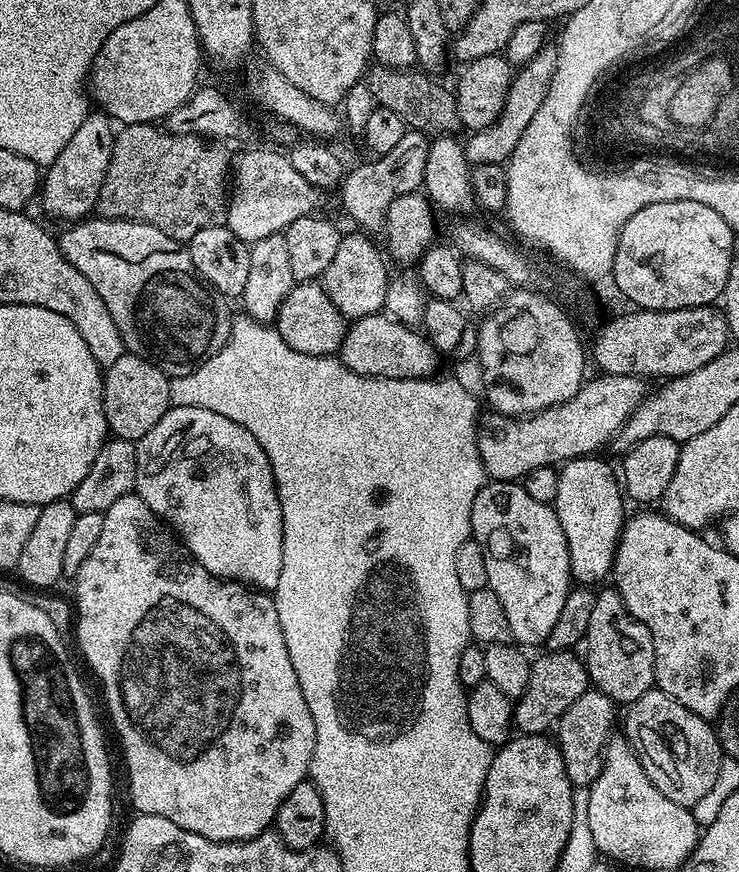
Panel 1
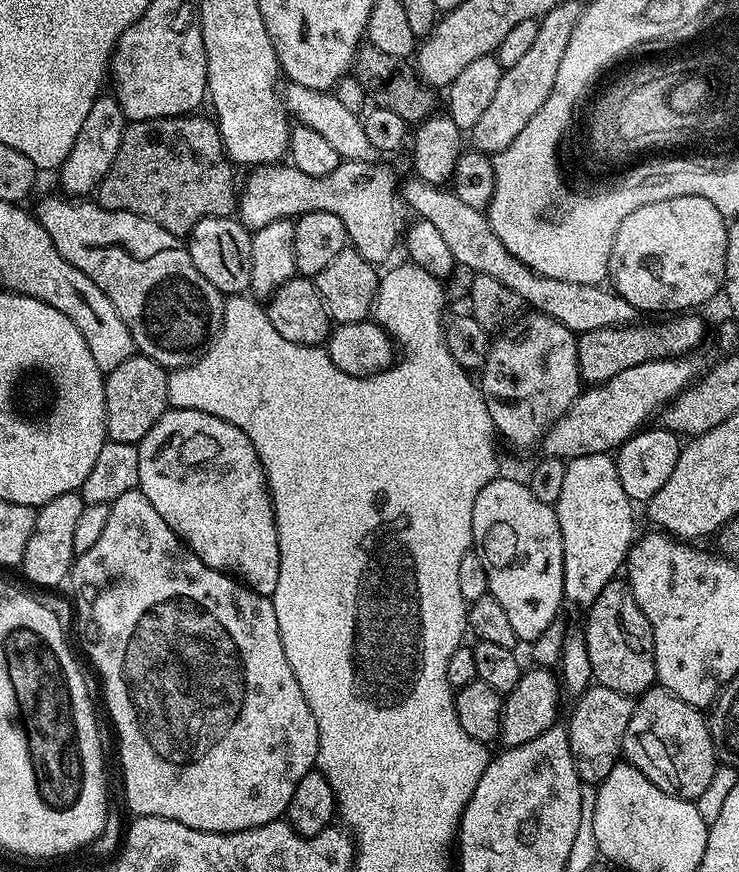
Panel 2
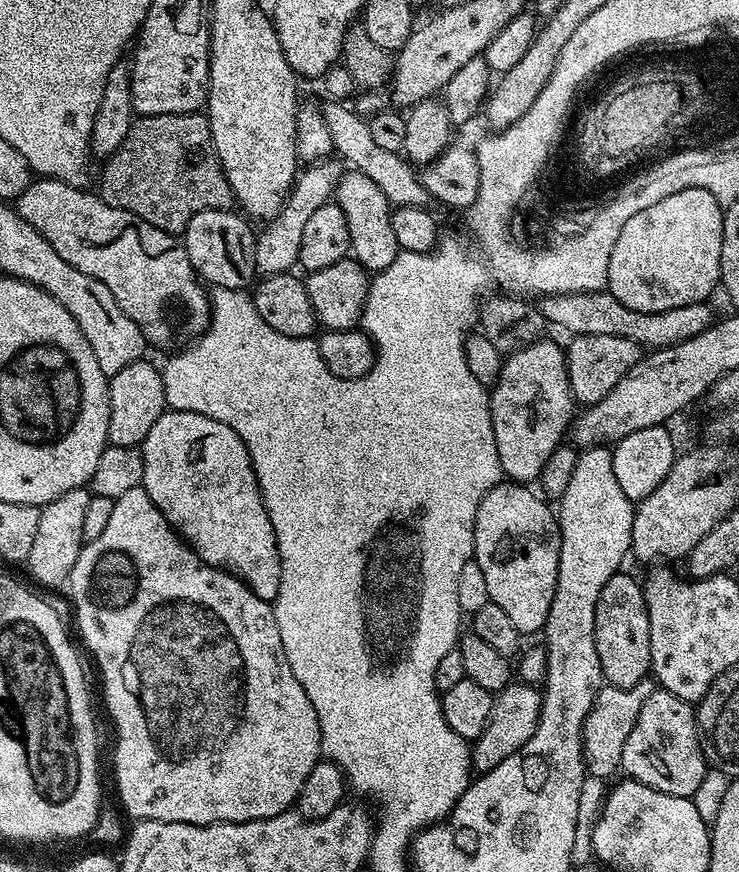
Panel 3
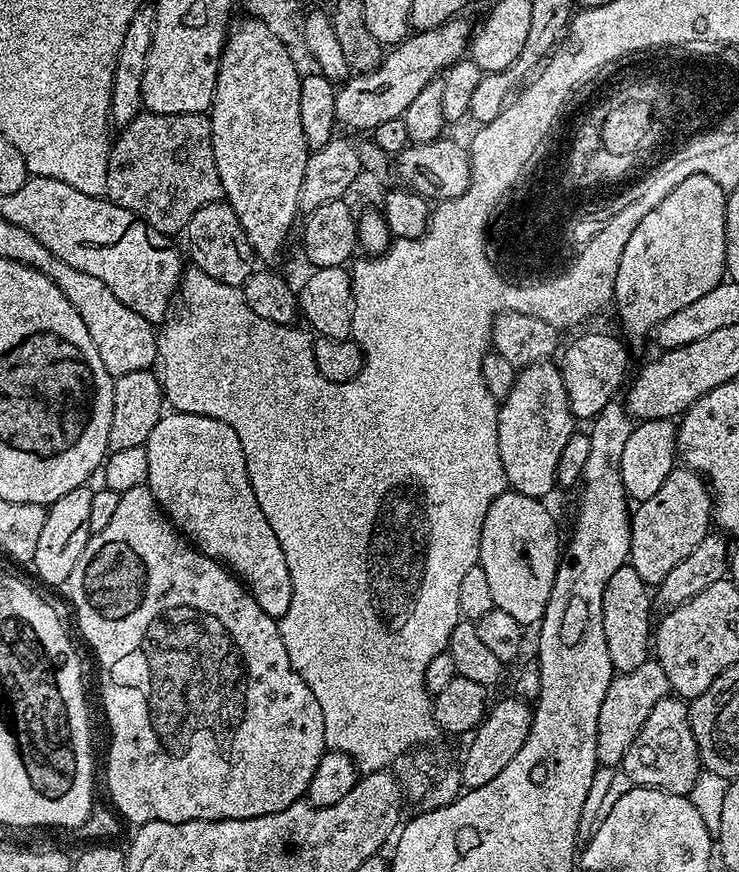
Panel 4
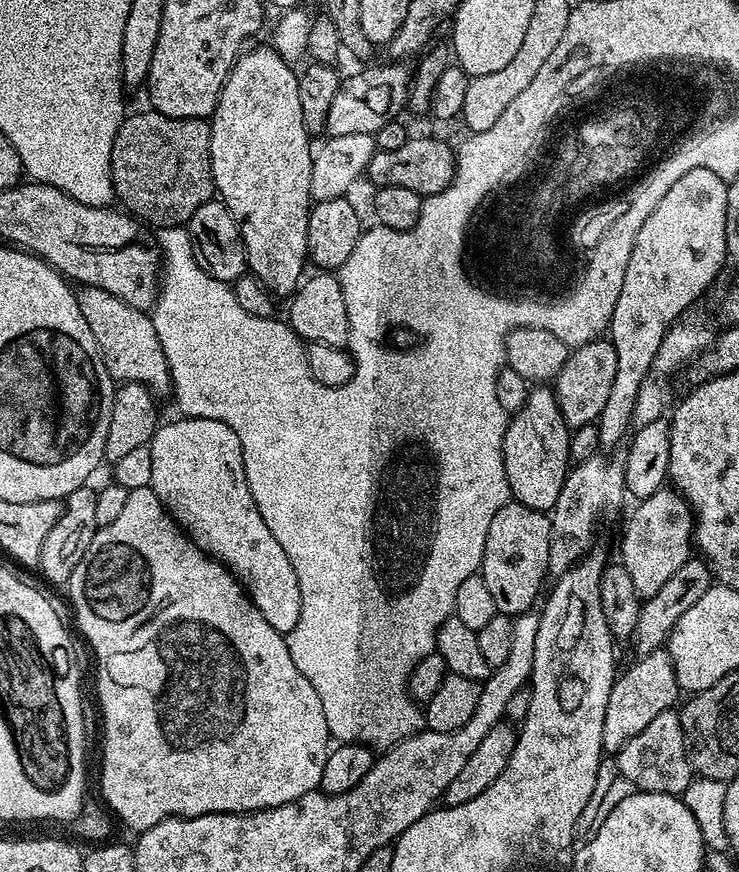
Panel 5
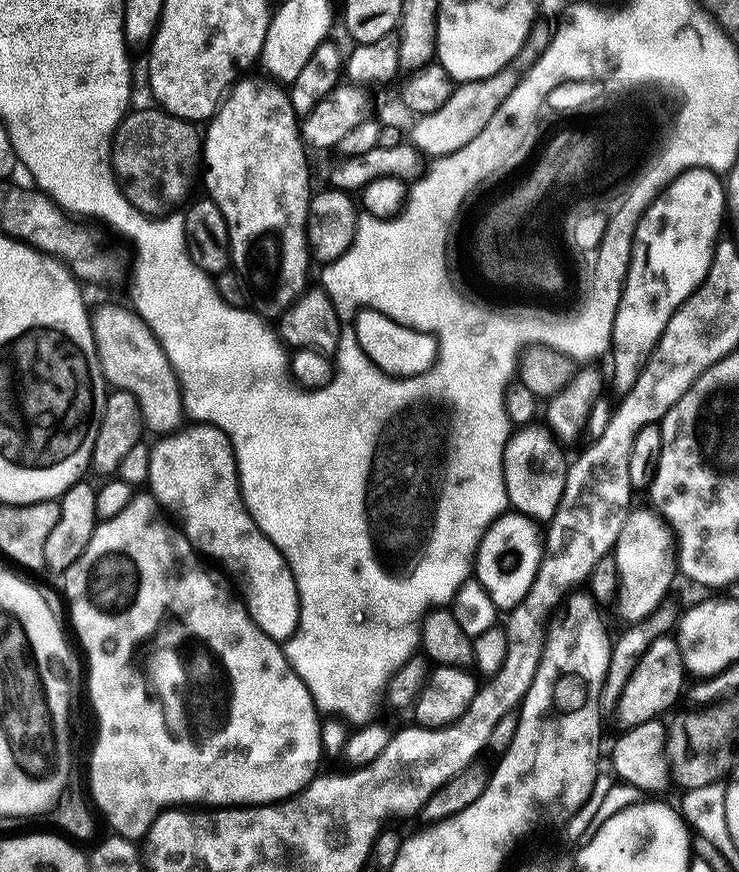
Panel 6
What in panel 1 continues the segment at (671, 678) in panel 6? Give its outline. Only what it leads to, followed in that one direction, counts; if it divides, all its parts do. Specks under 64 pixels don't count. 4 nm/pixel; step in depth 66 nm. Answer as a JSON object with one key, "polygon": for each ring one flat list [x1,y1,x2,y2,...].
{"polygon":[[589,690,570,705,570,710,562,714,562,718,554,725,554,739,560,747,562,762,566,766,566,774,570,778,573,789,592,787,592,783,602,774,604,765,604,747,608,737,613,735,618,724,618,706,606,694]]}

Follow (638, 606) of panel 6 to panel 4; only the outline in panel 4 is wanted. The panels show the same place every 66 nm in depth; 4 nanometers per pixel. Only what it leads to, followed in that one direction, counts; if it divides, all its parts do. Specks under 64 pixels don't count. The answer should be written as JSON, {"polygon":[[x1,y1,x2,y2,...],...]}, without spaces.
{"polygon":[[683,466,673,467,666,482,658,486,658,491,635,505,628,529,628,560,645,585,658,586,662,583,666,574,670,574,670,570,674,570,674,566,678,566,678,562,682,562,682,558,686,558,686,554,690,554,690,550,694,550,694,546,698,546,698,542,702,542,702,538,709,535,711,510,712,497,705,481]]}

